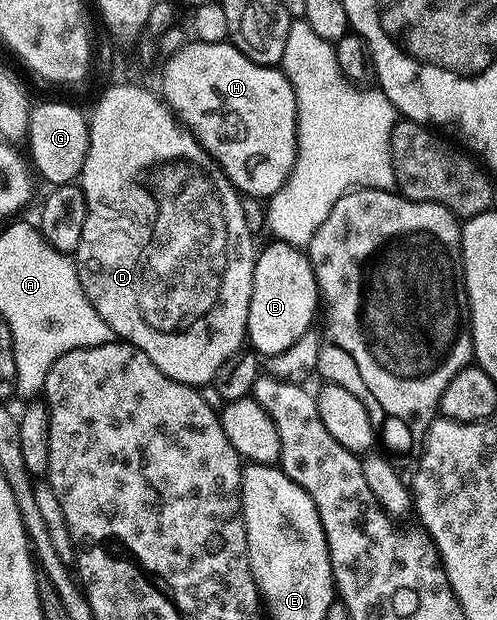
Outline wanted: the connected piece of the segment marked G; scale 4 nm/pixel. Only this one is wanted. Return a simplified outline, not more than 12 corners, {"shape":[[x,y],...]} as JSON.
{"shape":[[62,101],[30,110],[29,160],[47,186],[77,182],[87,114]]}

